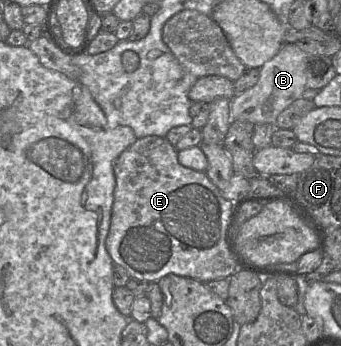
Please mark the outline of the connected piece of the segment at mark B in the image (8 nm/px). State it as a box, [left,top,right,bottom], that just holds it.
[229,43,310,125]

